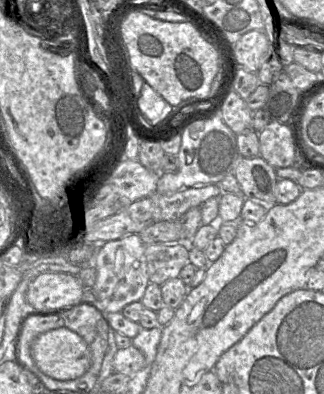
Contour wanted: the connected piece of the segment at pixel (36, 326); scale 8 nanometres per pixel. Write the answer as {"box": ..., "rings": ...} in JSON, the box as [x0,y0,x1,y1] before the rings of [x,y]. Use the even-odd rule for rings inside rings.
{"box":[16,314,64,375],"rings":[[[30,314],[21,323],[16,339],[17,362],[36,375],[39,372],[39,368],[36,366],[31,355],[33,342],[41,334],[62,327],[64,327],[64,321],[58,314]]]}

